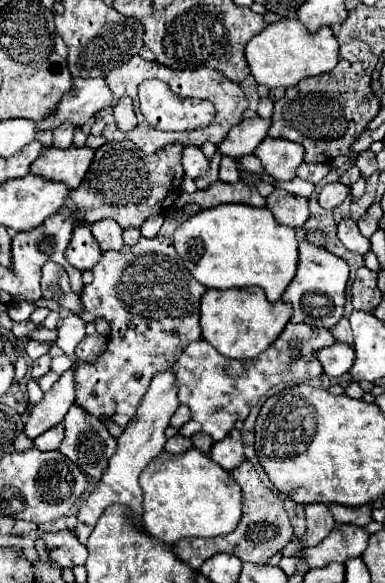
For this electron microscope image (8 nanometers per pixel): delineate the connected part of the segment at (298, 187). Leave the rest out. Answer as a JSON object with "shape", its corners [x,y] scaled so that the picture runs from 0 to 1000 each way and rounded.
{"shape":[[[764,307],[764,310],[722,310],[717,309],[712,314],[714,322],[743,324],[743,328],[753,328],[753,331],[774,331],[774,334],[790,334],[790,338],[805,338],[810,334],[810,328],[816,328],[816,317],[810,314],[800,314],[800,310],[784,310],[784,307]]]}

